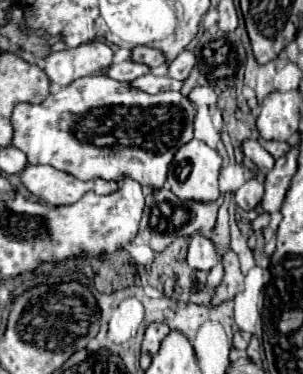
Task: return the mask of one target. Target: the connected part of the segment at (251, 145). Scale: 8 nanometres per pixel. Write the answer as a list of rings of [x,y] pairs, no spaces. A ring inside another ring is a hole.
[[[244,140],[242,142],[242,152],[246,158],[250,158],[258,168],[266,168],[270,170],[274,166],[274,158],[260,146],[258,140]]]

